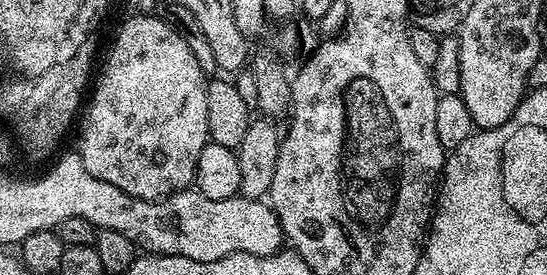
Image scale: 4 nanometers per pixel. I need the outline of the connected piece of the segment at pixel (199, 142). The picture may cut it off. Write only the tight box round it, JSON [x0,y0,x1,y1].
[77,16,209,200]

